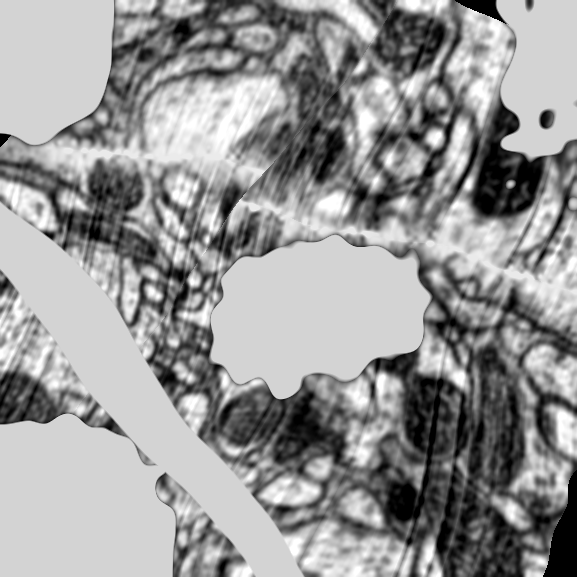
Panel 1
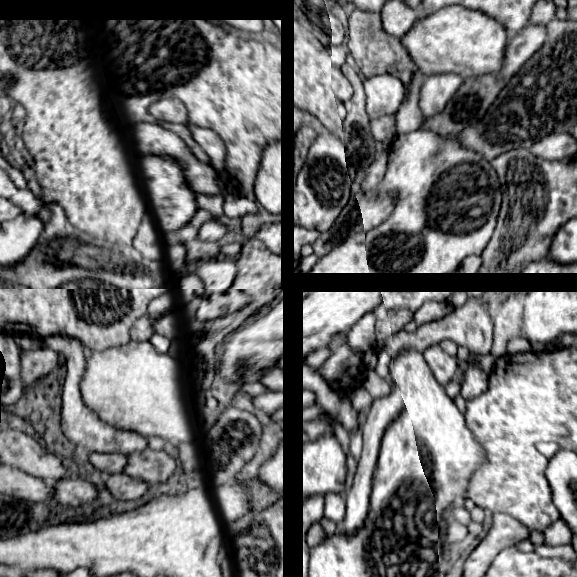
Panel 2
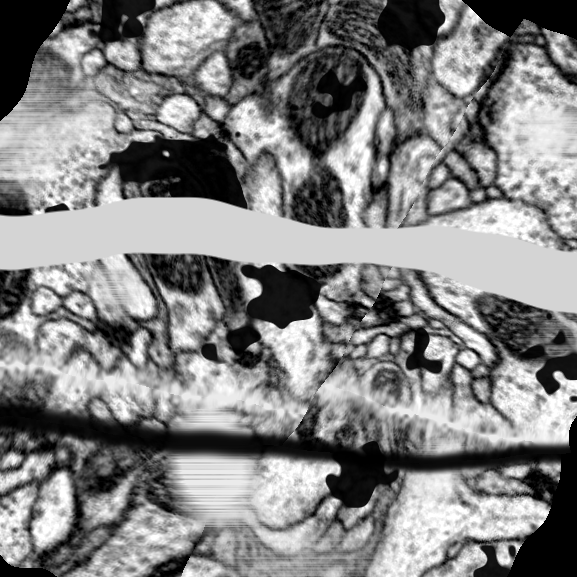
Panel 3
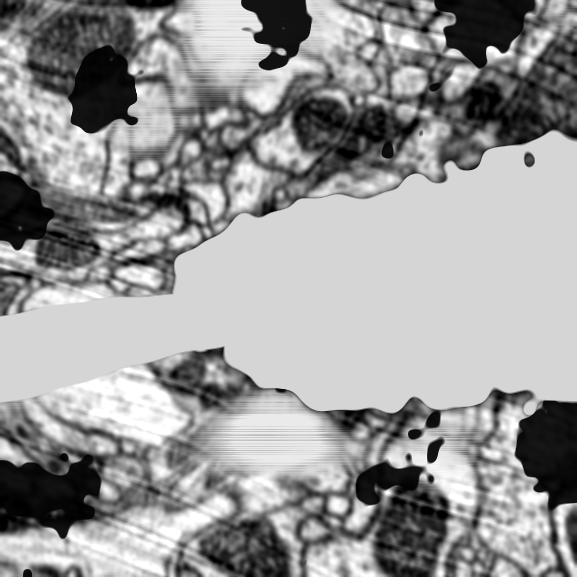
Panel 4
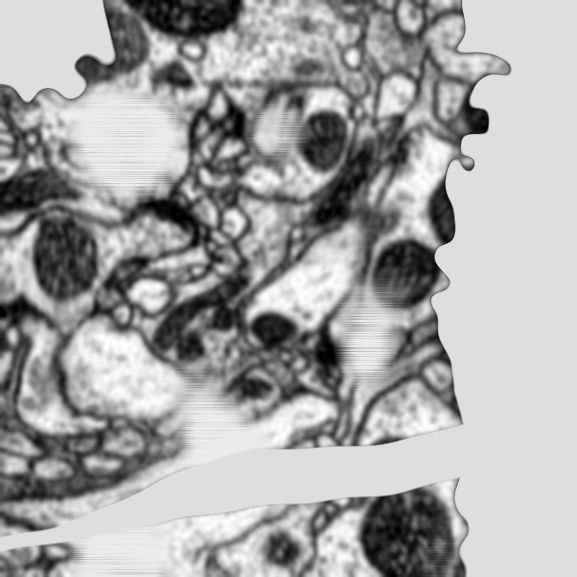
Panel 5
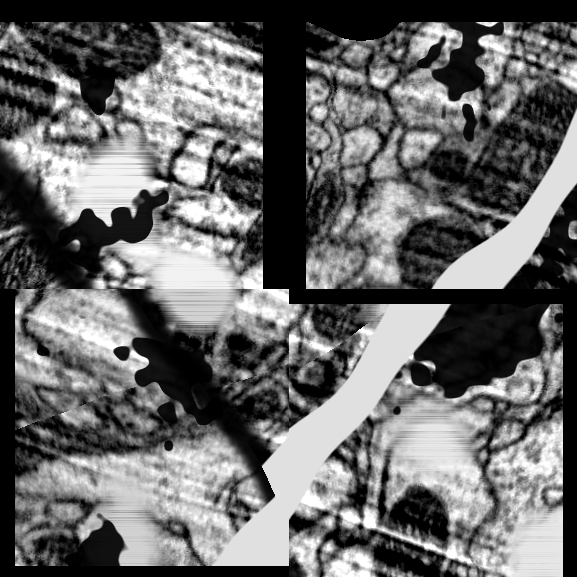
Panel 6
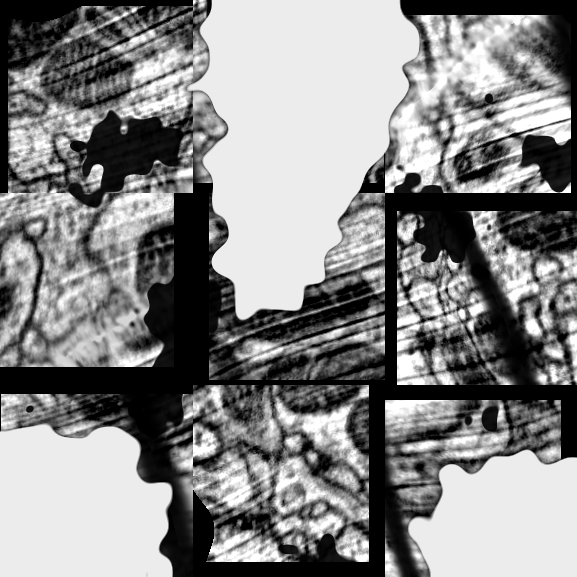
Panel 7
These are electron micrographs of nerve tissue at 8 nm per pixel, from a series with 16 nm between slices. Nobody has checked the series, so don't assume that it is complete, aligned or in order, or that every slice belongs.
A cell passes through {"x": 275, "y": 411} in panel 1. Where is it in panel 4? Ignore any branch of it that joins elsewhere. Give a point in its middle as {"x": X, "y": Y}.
{"x": 314, "y": 126}

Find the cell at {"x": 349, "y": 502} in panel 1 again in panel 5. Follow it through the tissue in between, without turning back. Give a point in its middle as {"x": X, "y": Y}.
{"x": 451, "y": 98}

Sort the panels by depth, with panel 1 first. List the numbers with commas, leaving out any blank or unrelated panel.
1, 4, 3, 2, 6, 7, 5

